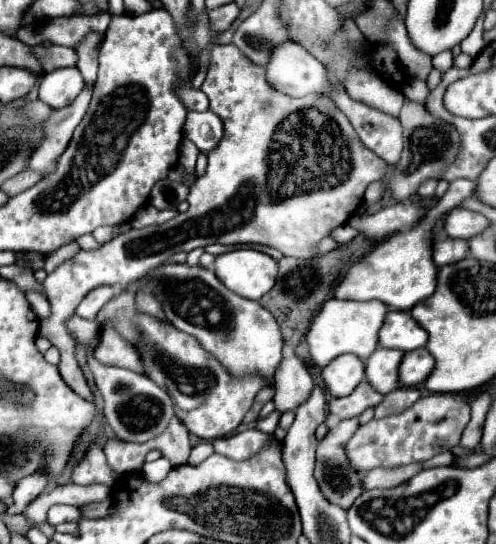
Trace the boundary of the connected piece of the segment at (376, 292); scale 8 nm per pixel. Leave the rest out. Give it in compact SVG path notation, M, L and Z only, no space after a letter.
M469 179L451 181L449 191L441 197L441 201L435 207L431 207L425 213L423 221L415 225L415 229L393 233L391 237L385 237L367 253L367 257L363 257L363 261L357 261L355 265L351 265L351 269L347 269L341 283L335 287L333 297L353 299L353 301L377 299L377 301L383 301L389 309L409 311L413 305L433 295L439 269L435 267L433 257L431 257L431 245L433 245L431 229L443 213L457 207L463 199L471 197L473 191L475 191L475 181L469 181Z

